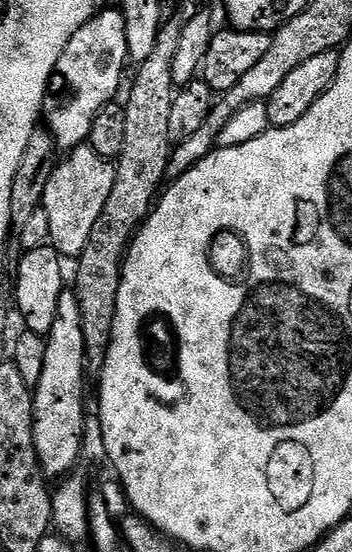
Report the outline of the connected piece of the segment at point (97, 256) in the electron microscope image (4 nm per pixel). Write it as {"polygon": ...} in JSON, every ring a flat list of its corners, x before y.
{"polygon":[[169,18,162,23,155,50,151,50,151,55,136,69,137,81,130,86,129,97,123,100,127,131,124,148,115,161,117,181,111,190,111,198,107,198,107,206,103,206,103,214,99,214,99,219,95,221,91,238,87,238,87,246,83,246,83,254,76,261,75,291,83,314,85,358,88,371,93,374,100,373,101,367,105,365,105,355,109,353,109,336,117,317,121,272,125,268,125,257,129,255,129,245,153,211,155,201,166,183,165,176,170,175,169,126,175,95,173,71,175,53,179,50,179,38,185,25,184,19,173,19,177,18]]}

